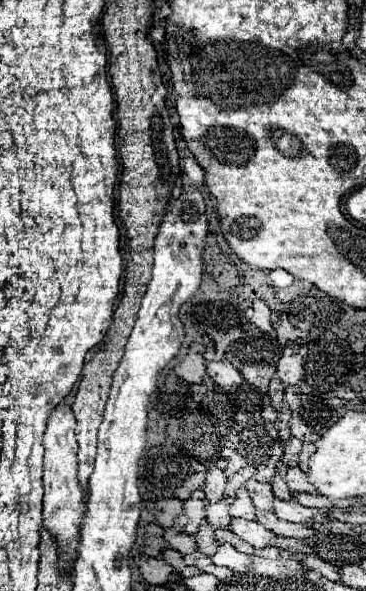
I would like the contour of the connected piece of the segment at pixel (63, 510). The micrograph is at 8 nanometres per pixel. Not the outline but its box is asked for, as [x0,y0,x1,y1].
[42,404,86,568]

